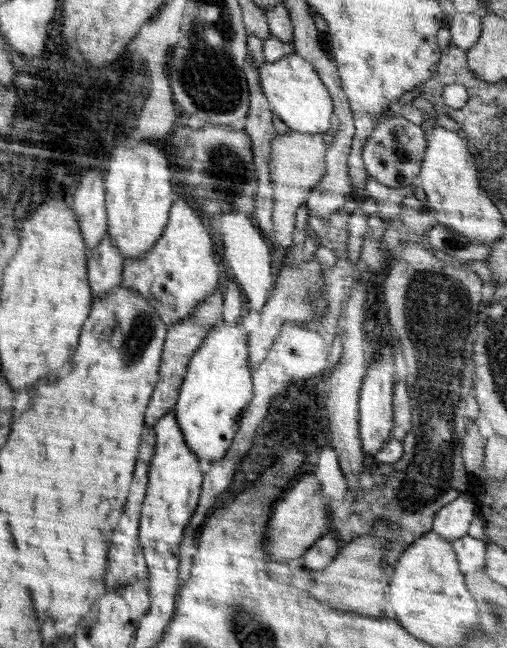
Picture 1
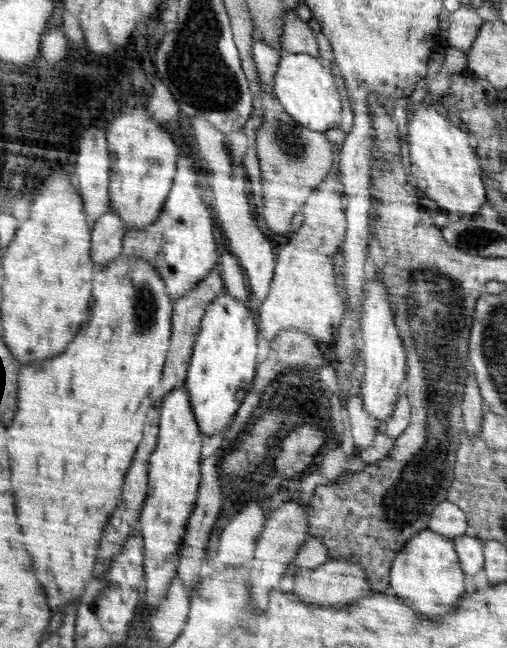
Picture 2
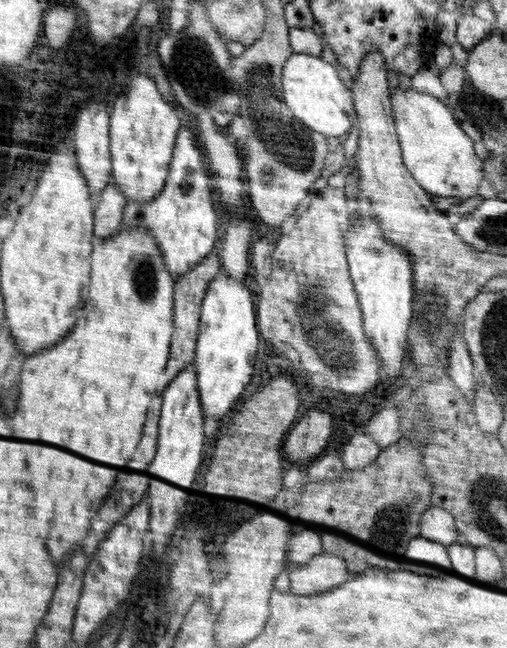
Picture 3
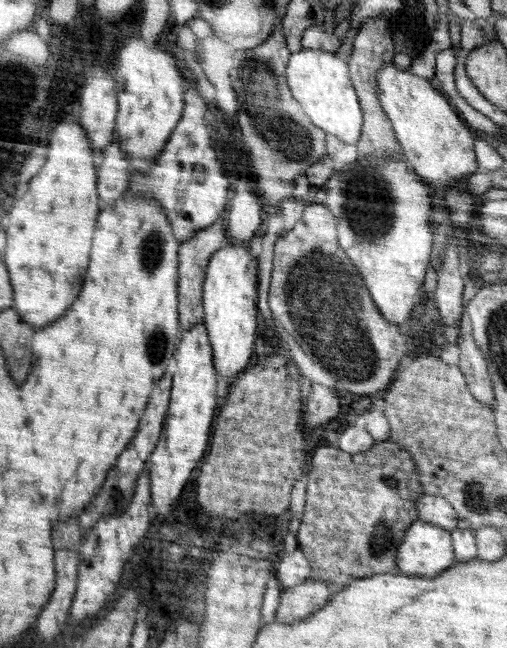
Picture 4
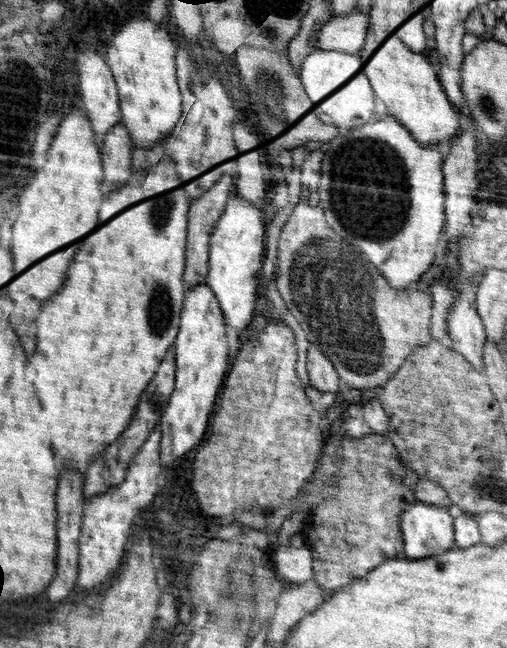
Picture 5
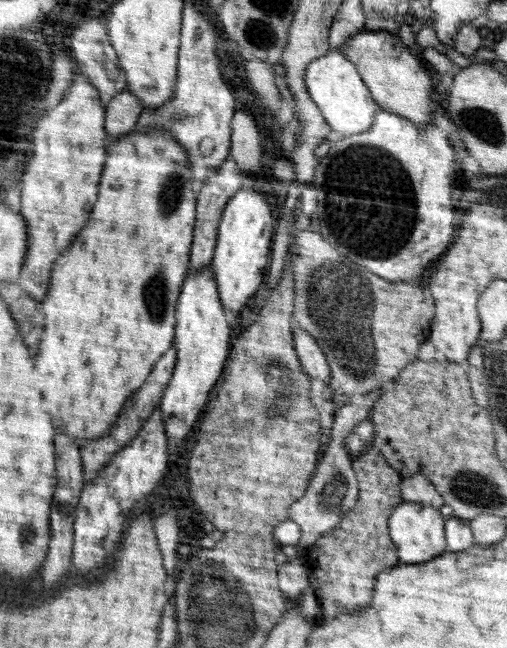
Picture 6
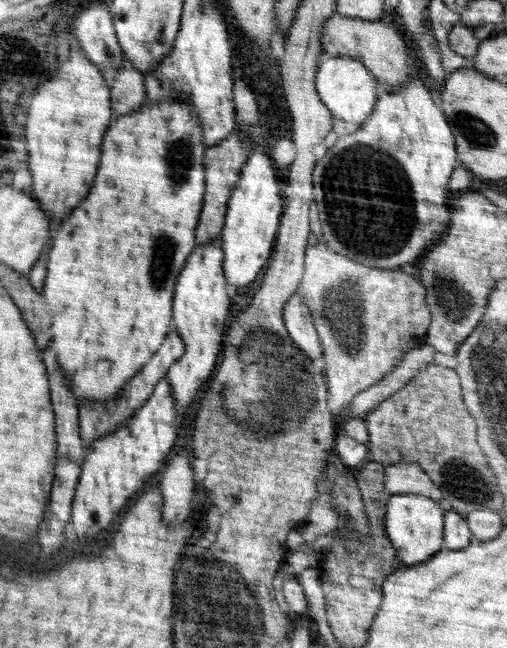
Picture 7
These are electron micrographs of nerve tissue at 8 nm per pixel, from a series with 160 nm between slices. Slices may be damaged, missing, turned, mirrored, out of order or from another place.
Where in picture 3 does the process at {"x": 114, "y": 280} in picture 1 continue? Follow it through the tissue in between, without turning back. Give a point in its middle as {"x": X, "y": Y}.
{"x": 110, "y": 214}

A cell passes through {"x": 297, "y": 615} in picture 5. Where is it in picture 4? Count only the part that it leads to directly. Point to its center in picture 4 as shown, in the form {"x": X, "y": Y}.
{"x": 301, "y": 600}

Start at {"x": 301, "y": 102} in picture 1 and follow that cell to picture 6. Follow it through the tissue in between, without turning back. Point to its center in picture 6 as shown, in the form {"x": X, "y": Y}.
{"x": 334, "y": 84}

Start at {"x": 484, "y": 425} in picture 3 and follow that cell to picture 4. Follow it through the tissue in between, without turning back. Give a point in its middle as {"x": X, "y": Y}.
{"x": 472, "y": 364}

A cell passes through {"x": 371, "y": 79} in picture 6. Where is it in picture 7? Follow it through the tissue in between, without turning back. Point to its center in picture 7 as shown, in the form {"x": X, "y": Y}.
{"x": 379, "y": 46}

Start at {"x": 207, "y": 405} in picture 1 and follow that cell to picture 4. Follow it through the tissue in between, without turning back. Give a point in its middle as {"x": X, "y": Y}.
{"x": 230, "y": 285}

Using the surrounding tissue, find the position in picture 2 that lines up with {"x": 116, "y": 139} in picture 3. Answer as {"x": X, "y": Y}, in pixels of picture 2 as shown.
{"x": 117, "y": 136}

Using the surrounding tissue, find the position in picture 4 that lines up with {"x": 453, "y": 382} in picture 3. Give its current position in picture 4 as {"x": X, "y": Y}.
{"x": 454, "y": 378}

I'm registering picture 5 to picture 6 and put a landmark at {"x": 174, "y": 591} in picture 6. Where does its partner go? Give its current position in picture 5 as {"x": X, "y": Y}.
{"x": 178, "y": 581}

